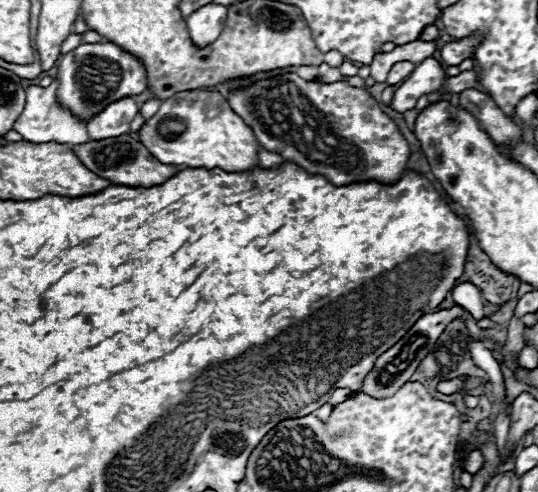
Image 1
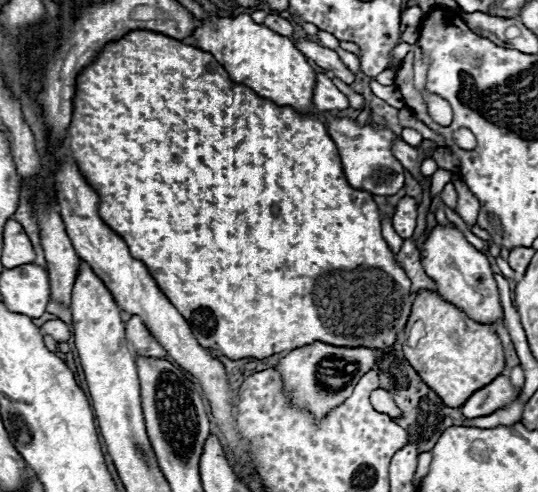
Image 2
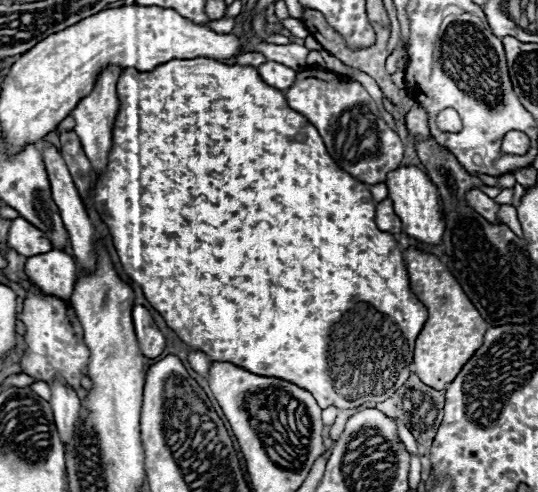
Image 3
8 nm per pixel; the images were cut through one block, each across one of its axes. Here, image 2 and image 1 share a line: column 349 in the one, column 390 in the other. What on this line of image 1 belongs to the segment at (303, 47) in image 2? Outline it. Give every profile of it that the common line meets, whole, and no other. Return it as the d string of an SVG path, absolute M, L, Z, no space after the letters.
M408 60L396 62L396 64L392 66L392 70L388 72L388 78L386 78L386 82L388 82L388 84L402 82L404 78L408 78L408 76L412 74L412 70L414 70L414 68L416 68L416 64L412 64L412 62L408 62Z

